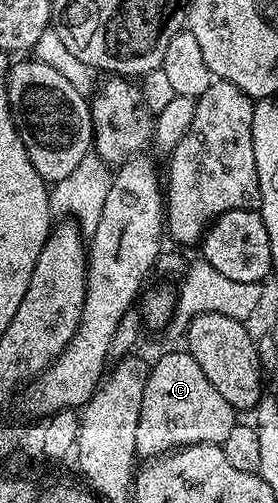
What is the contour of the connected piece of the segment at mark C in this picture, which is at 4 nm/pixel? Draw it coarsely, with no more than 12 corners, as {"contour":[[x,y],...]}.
{"contour":[[186,351],[148,370],[137,454],[223,446],[237,410]]}

